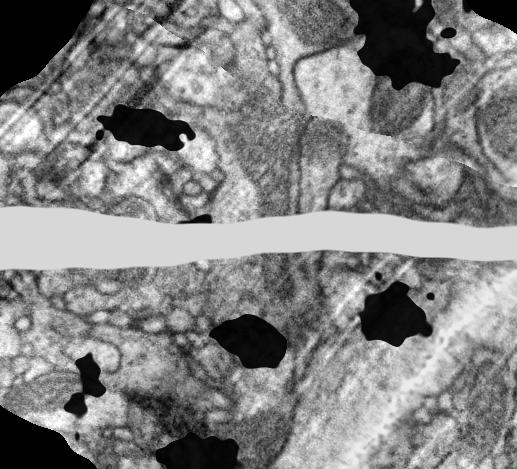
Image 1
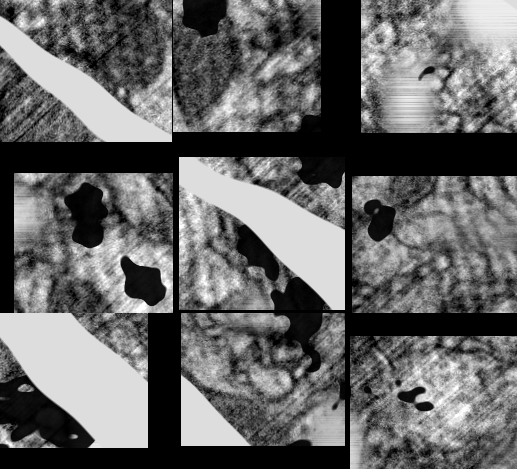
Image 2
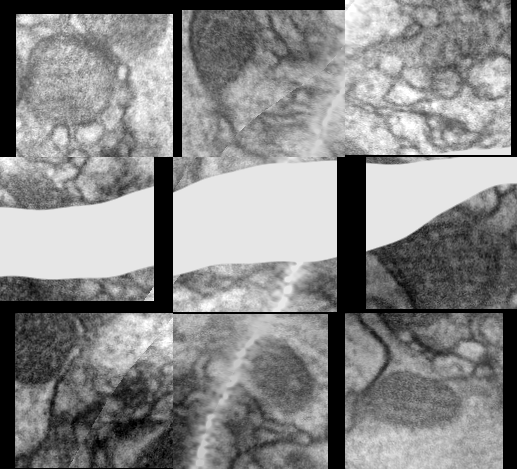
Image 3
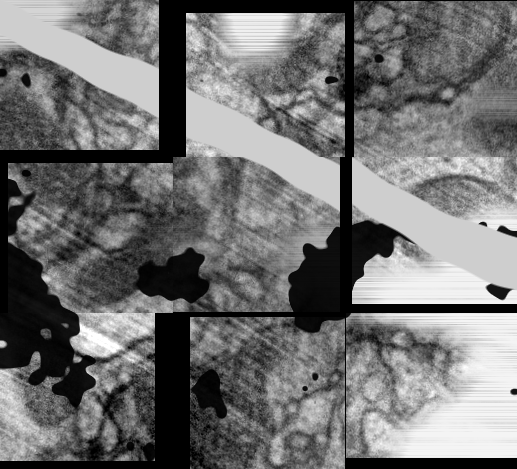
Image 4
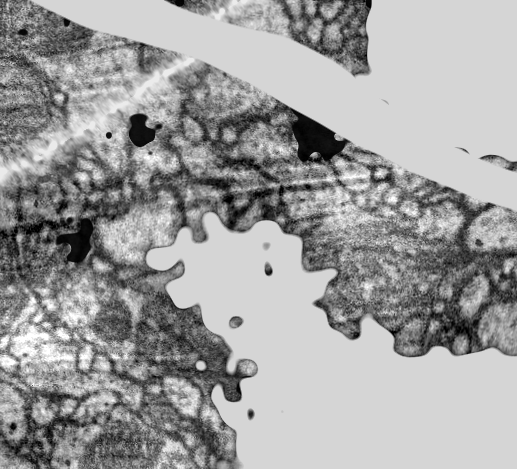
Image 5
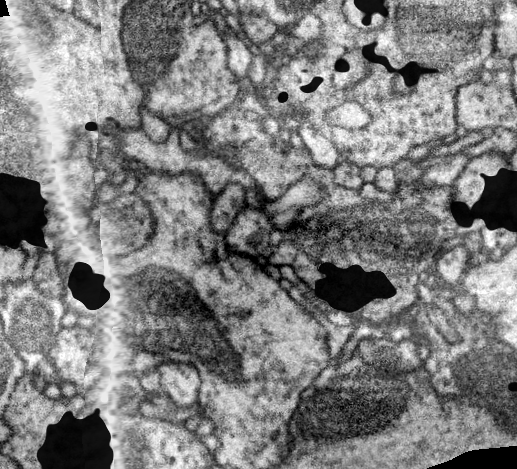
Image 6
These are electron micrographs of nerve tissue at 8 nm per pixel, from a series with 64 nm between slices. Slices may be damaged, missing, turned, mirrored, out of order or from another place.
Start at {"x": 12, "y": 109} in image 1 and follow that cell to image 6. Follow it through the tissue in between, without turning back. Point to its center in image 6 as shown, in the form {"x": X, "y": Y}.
{"x": 478, "y": 107}

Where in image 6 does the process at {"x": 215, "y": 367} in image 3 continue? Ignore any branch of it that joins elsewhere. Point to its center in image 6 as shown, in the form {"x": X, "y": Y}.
{"x": 181, "y": 383}

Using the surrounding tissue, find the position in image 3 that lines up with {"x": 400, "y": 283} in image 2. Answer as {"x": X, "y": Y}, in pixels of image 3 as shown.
{"x": 390, "y": 43}

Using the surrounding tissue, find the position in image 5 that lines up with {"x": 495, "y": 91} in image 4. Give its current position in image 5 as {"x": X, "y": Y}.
{"x": 54, "y": 56}

